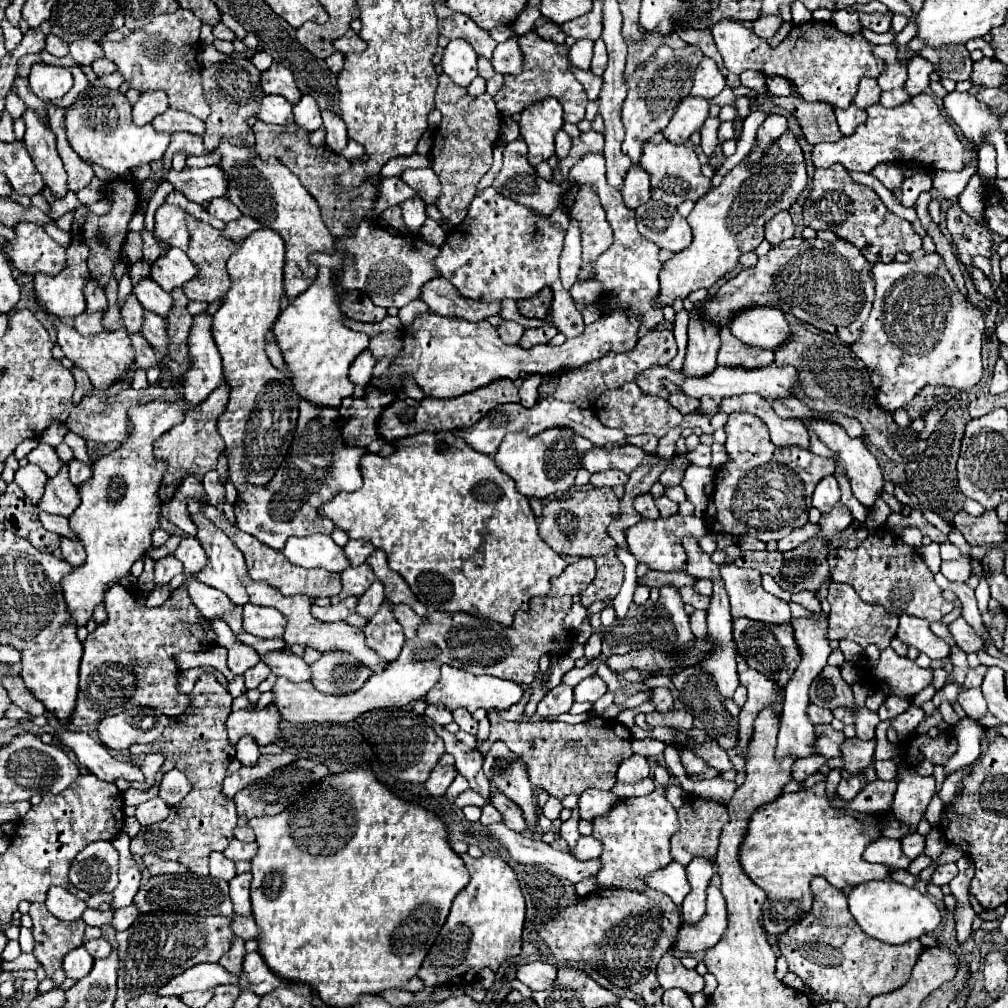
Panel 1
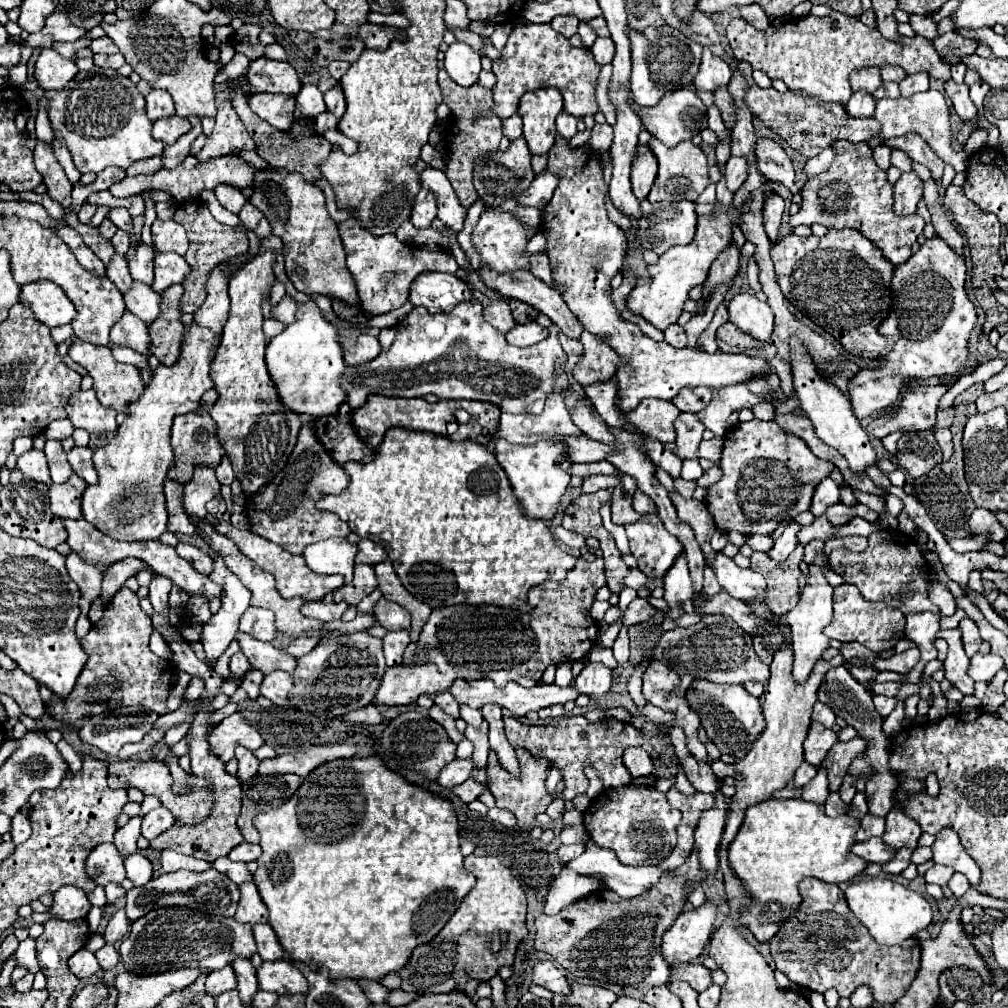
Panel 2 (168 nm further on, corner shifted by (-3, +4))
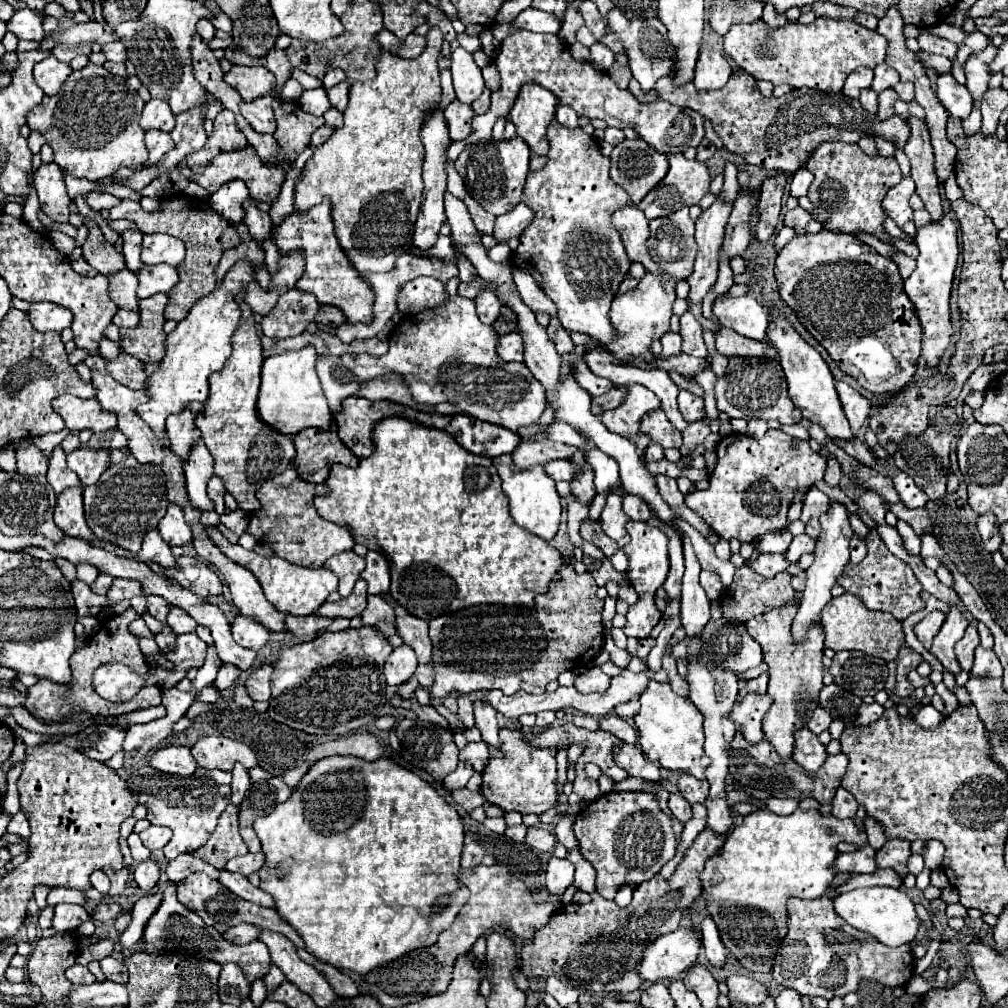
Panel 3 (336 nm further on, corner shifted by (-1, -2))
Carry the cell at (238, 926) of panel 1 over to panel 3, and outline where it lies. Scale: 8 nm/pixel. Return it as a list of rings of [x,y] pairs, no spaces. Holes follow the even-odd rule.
[[[273,964],[271,968],[269,968],[269,974],[265,976],[265,986],[267,986],[267,992],[271,994],[273,990],[277,990],[277,986],[281,984],[281,982],[285,982],[285,974]]]

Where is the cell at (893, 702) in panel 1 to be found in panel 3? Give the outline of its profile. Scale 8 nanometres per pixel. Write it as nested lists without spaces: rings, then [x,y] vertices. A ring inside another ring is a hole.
[[[861,704],[861,710],[857,712],[857,726],[867,726],[867,724],[871,724],[871,722],[875,722],[877,718],[881,718],[881,714],[883,714],[883,706],[879,706],[879,704]]]

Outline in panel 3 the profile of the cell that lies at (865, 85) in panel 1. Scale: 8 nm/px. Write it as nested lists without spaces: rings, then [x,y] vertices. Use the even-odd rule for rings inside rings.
[[[861,66],[853,74],[847,76],[845,86],[843,86],[843,94],[849,96],[849,98],[859,98],[859,92],[863,88],[869,88],[871,86],[871,80],[873,80],[873,70]]]

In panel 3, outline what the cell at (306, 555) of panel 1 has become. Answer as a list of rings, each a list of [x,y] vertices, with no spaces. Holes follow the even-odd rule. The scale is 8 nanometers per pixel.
[[[349,550],[349,552],[341,552],[333,558],[329,558],[325,562],[325,568],[331,570],[339,578],[337,592],[341,594],[341,598],[345,598],[351,594],[355,582],[359,580],[361,572],[365,570],[365,558],[357,556],[353,550]]]

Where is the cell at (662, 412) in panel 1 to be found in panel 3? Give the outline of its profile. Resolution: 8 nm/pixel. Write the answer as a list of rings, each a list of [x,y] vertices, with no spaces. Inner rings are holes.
[[[661,408],[645,414],[641,422],[641,430],[653,438],[653,442],[661,444],[663,448],[679,448],[681,446],[681,434],[673,430],[673,424],[667,420],[665,412]]]

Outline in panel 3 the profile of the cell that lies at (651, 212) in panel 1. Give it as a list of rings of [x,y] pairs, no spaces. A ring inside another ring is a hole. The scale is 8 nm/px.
[[[681,208],[679,212],[667,216],[667,218],[655,218],[649,222],[651,228],[651,236],[647,240],[647,248],[649,254],[653,256],[653,260],[667,270],[671,276],[675,278],[689,278],[689,274],[693,272],[693,262],[695,262],[695,254],[697,254],[697,244],[695,244],[695,222],[689,216],[689,208]]]

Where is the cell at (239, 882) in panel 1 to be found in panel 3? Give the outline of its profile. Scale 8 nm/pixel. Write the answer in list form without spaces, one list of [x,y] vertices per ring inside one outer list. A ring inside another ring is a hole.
[[[239,924],[239,926],[233,926],[231,930],[223,932],[223,938],[227,942],[233,942],[233,944],[245,944],[245,942],[251,942],[259,936],[259,928],[253,926],[253,924]]]

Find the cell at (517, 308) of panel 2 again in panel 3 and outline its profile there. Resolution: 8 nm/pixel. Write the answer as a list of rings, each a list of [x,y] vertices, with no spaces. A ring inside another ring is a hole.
[[[507,306],[501,308],[501,318],[497,318],[497,322],[493,322],[493,328],[497,330],[499,336],[507,334],[507,332],[513,332],[517,328],[517,318],[515,318],[515,312]]]

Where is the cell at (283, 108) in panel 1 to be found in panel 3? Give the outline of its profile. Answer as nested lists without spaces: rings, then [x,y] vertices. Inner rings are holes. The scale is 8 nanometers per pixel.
[[[261,96],[253,102],[241,102],[241,114],[247,118],[247,122],[253,126],[255,132],[261,134],[273,134],[275,132],[275,116],[273,116],[273,108],[271,108],[273,98]]]

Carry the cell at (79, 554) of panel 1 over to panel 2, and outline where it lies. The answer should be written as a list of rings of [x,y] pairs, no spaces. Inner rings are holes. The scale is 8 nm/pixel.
[[[71,552],[67,556],[67,570],[87,600],[93,602],[95,598],[99,598],[103,572],[95,568],[95,564],[87,564],[81,556],[75,556],[75,552]]]

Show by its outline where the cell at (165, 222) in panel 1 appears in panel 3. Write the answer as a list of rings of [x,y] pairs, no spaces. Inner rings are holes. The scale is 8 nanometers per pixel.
[[[143,234],[141,260],[145,264],[177,266],[183,258],[185,258],[185,246],[181,244],[181,240],[169,234]]]

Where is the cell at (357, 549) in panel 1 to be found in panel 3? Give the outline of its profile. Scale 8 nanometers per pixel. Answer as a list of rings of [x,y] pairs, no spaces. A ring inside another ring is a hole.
[[[367,552],[365,556],[367,568],[361,578],[369,586],[369,594],[385,594],[389,592],[389,562],[381,552]]]

